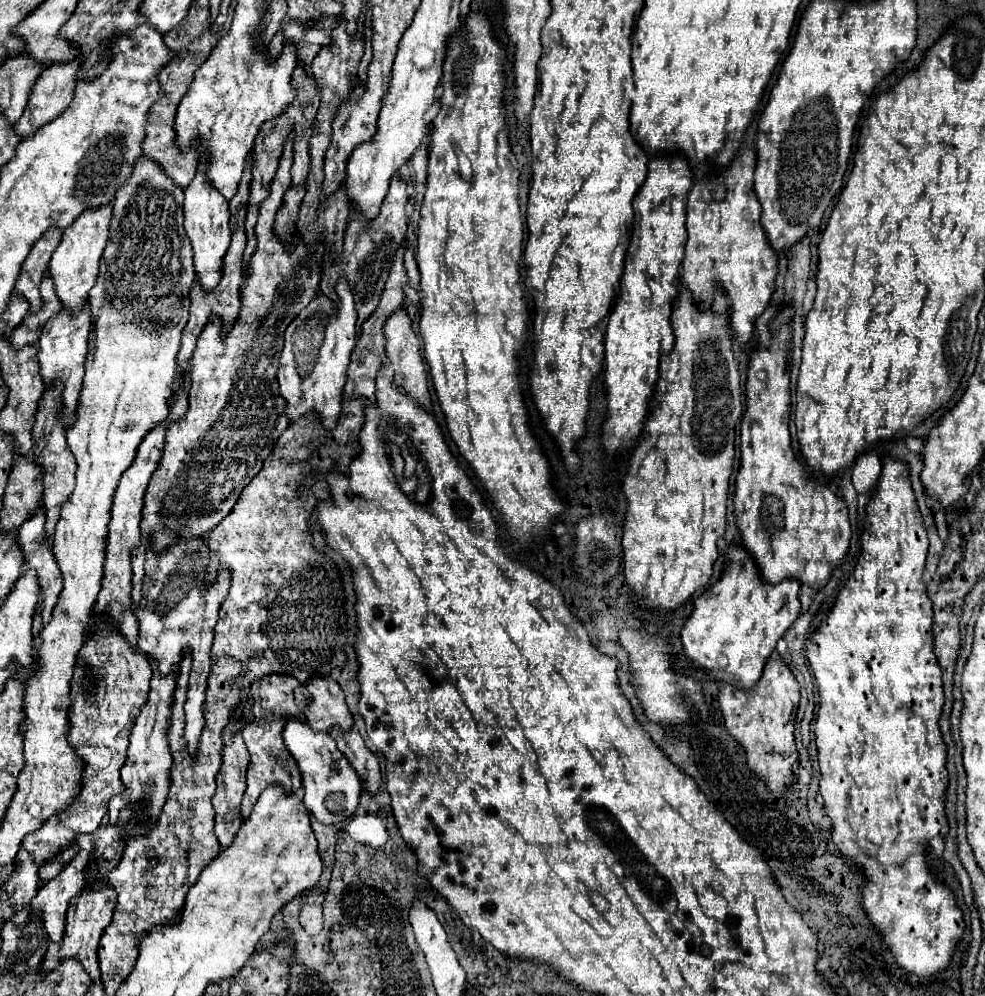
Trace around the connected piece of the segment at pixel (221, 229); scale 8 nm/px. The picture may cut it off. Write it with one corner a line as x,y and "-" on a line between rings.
201,164
197,168
197,174
193,182
185,190
185,232
193,244
193,266
195,266
195,280
205,290
211,292
219,284
223,276
223,256
231,242
231,230
229,230
229,204
227,200
207,182
205,178
205,166

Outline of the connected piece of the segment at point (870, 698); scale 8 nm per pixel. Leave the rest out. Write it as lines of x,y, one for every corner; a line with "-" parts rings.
883,458
881,460
881,474
877,482
877,490
873,492
869,504
867,504
867,520
865,520
865,530
861,536
861,556
855,564
853,574
849,576
847,584
841,588
837,594
837,600
833,608
829,610
827,618
819,624
819,628
809,636
805,648
807,648
807,660
813,670
815,682
817,682
817,692
819,692
819,710
815,718
815,744
819,750
819,766
821,766
821,780
819,780
819,790
825,800
825,810
829,818
833,820
833,842
835,846
853,862
861,864
865,870
865,886
861,888
861,898
863,898
863,908
867,910
873,926
883,934
885,942
889,944
895,960
911,974
917,974
921,978
933,976
939,970
947,968
951,954
957,946
957,942
963,936
963,914
957,908
955,896
949,888
943,884
935,882
927,862
925,862
925,844
929,838
935,834
945,836
947,834
947,820
945,820
945,788
947,788
947,770
945,770
945,742
939,732
939,716
943,708
943,682
941,682
941,670
937,666
937,658
933,654
933,634
931,634
931,624
933,624
933,614
931,614
931,600
925,594
925,584
923,584
923,570
925,570
925,558
927,558
927,530
921,520
921,512
911,488
911,478
909,478
909,466
901,460
895,458

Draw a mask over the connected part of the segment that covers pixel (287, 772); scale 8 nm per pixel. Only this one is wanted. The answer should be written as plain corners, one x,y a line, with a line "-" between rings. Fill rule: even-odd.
279,674
279,676
263,676
263,678
255,680
247,692
251,708
253,708
253,720
249,726
243,726
243,740
245,740
245,746
247,746
249,756
251,756
251,766
247,770
249,784
247,784
243,804
241,804
241,816
243,818
247,818
251,814
251,808
255,806
255,802
257,802
257,798
265,786
279,782
289,792
295,792
301,786
301,774
297,770
297,762
289,754
287,746
283,744
283,736
281,736
283,726
289,718
287,710
291,710
291,716
305,720
305,714
299,710
299,706
295,704
295,696
293,696
297,686
301,686
299,680
295,680
293,676
281,676

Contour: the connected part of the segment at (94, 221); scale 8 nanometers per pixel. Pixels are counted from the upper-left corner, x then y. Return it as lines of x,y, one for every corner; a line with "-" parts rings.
111,204
85,210
75,220
75,224
63,232
61,244
57,246
57,250
51,256
49,278
55,282
55,292
63,304
63,308
67,312
71,312
73,316
83,310
89,290
95,284
95,278
99,272
99,260
101,260
101,254
109,240
109,222
111,222

